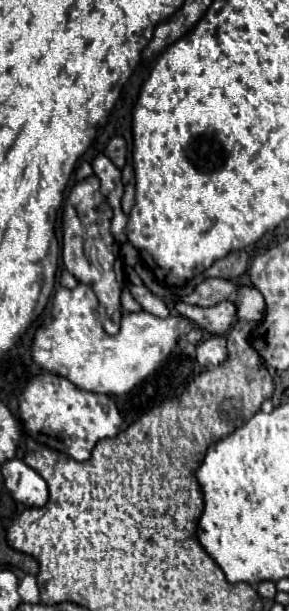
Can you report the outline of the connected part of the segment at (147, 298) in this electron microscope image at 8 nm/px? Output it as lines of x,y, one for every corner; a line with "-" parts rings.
133,285
131,287
131,295
133,299
151,315
157,315
157,317
169,317
169,309
167,305
163,303
163,299
155,297
145,285

